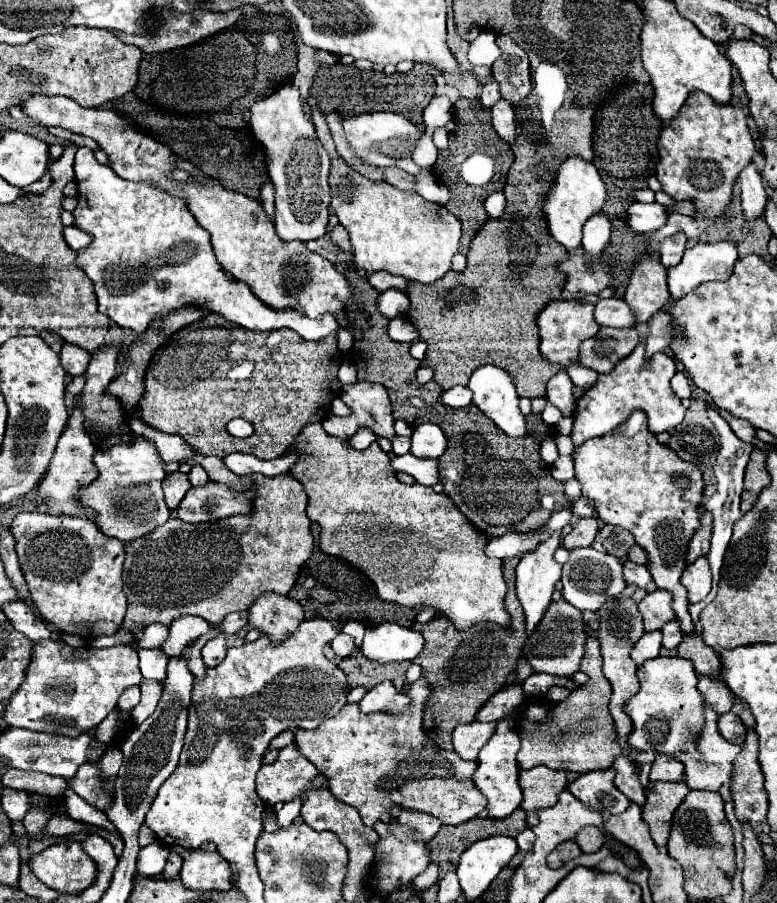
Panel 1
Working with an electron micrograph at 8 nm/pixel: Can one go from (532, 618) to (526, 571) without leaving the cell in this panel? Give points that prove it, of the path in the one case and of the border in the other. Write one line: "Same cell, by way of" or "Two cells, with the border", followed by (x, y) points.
Same cell, by way of (524, 595)

